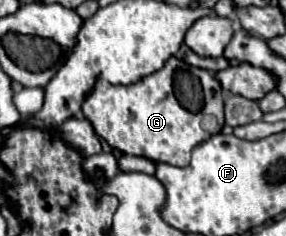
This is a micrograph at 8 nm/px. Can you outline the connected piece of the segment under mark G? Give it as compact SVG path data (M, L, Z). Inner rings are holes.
M172 57L160 71L146 75L132 85L110 85L108 81L98 79L94 91L82 103L82 113L92 123L98 137L102 137L112 149L124 155L140 155L154 163L162 161L186 167L190 163L192 149L218 133L224 125L222 87L218 79L206 69L192 67L191 71L200 79L202 87L190 71L184 71L184 63L176 57Z

